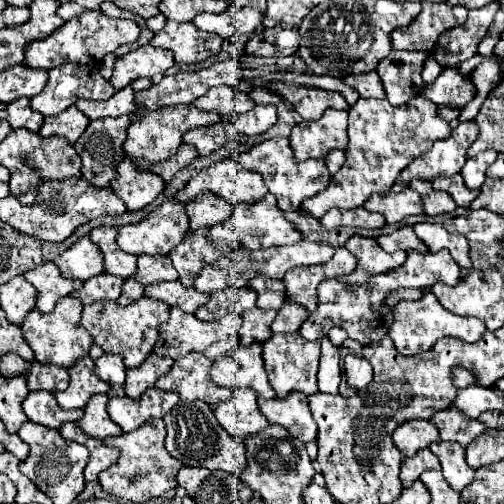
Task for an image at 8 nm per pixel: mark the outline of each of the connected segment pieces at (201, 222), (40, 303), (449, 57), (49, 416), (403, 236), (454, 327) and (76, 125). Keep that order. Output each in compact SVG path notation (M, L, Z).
M204 193L186 203L186 213L190 217L188 233L192 233L198 227L208 227L224 221L232 213L232 207L214 193Z
M54 263L38 265L36 269L24 273L24 277L36 287L36 291L38 291L36 309L42 313L52 311L60 297L70 295L74 289L78 289L82 285L78 279L62 277Z
M498 1L480 9L470 9L464 25L452 27L440 35L438 49L432 51L432 57L448 67L456 67L458 63L470 59L478 51L478 43L486 37L498 9Z
M32 391L24 401L24 413L30 421L52 429L60 429L60 425L82 417L82 409L60 409L56 397L48 391Z
M404 225L404 227L392 231L390 235L380 235L380 237L378 237L378 245L380 245L384 251L388 251L388 253L398 251L398 249L402 249L402 251L416 249L416 251L420 251L420 253L422 253L422 251L428 251L428 247L424 245L424 241L420 241L420 239L416 237L416 233L414 233L414 229L412 229L410 225Z
M424 289L422 299L418 299L418 301L400 301L392 309L392 315L394 315L394 323L390 325L388 333L390 333L396 349L402 355L416 355L420 351L428 351L434 345L434 341L438 341L444 335L452 335L452 337L460 337L470 343L476 343L482 337L482 333L486 331L484 321L480 321L476 317L460 317L460 315L448 313L436 301L436 297L430 289Z
M70 105L66 111L46 117L40 133L44 137L50 137L50 135L64 137L72 145L84 133L88 123L90 123L90 119L84 117L84 113L76 105Z

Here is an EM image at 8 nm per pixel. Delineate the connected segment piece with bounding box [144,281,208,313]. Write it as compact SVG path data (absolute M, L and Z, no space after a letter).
M162 281L156 285L148 285L144 289L146 297L166 301L170 307L180 307L186 313L194 313L198 307L208 303L208 293L200 293L194 287L184 287L180 281Z

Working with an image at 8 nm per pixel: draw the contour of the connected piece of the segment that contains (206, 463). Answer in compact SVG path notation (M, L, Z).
M180 401L172 411L164 417L166 423L166 449L176 457L182 465L188 467L206 467L206 469L222 469L226 473L240 473L246 465L246 449L242 441L230 437L224 427L216 421L214 411L204 401Z

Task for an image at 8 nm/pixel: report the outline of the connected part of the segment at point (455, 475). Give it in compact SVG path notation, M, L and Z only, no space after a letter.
M438 441L430 445L430 451L440 459L444 479L454 491L462 491L470 485L474 477L474 469L470 469L464 461L464 447L454 441Z

